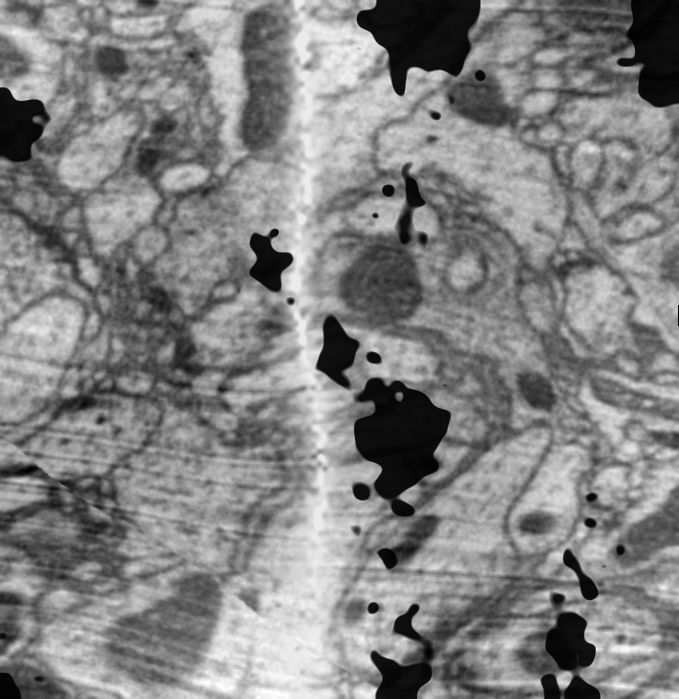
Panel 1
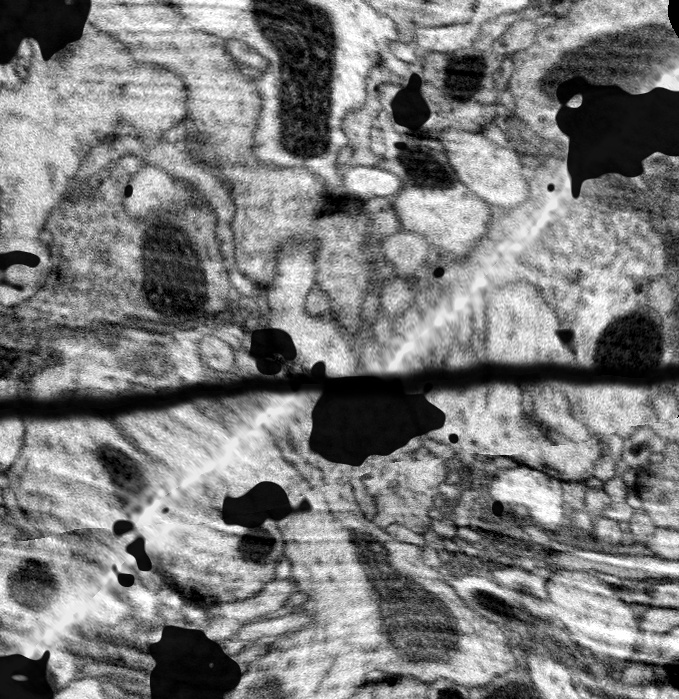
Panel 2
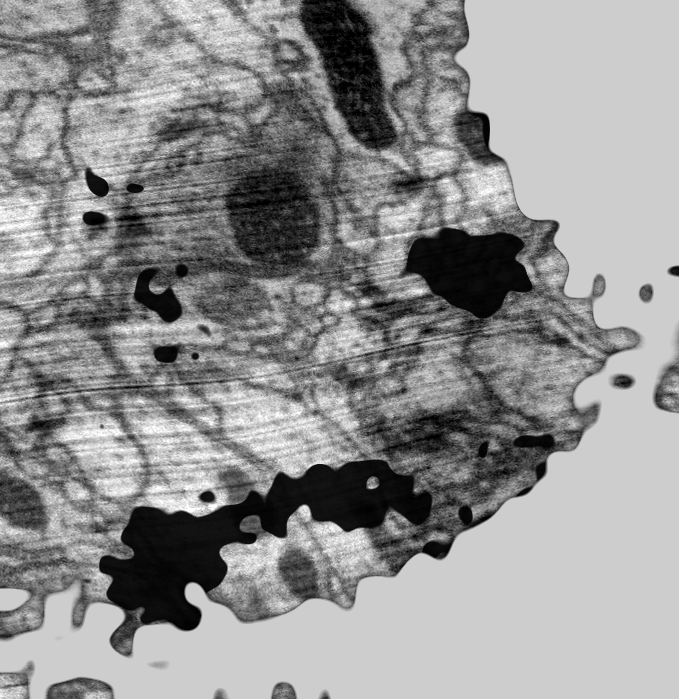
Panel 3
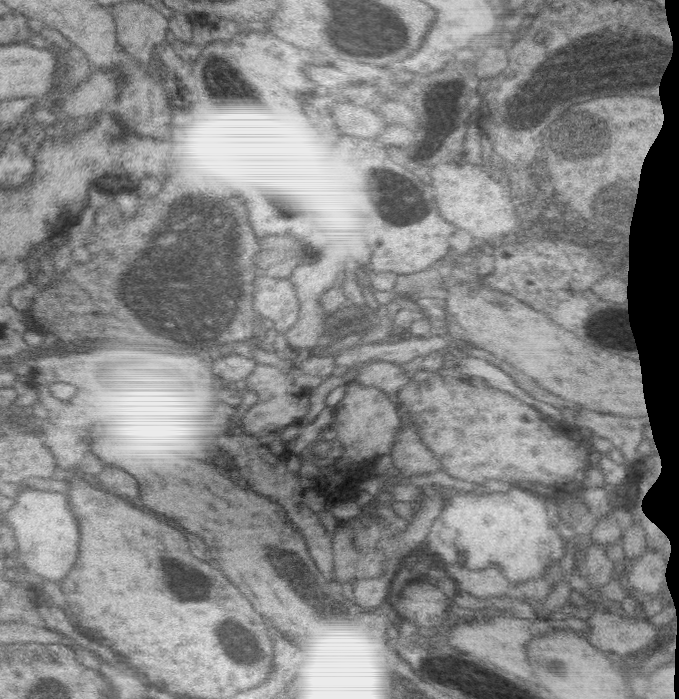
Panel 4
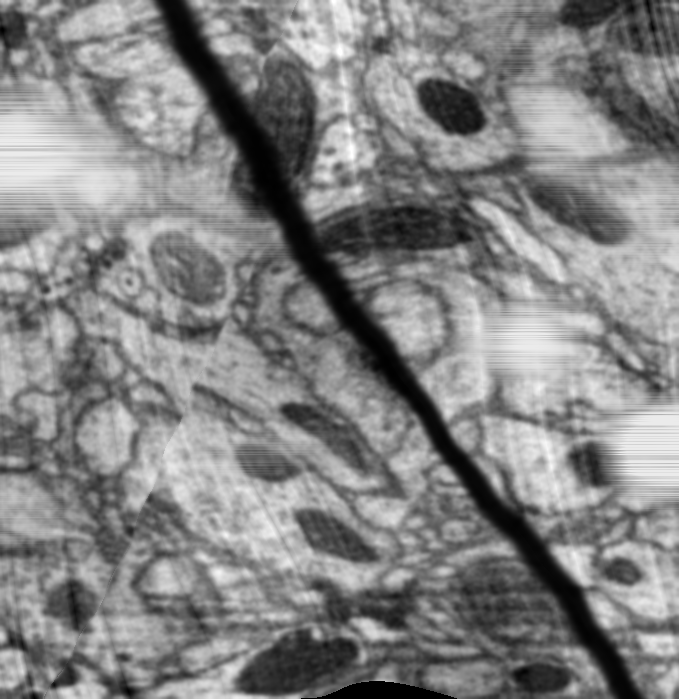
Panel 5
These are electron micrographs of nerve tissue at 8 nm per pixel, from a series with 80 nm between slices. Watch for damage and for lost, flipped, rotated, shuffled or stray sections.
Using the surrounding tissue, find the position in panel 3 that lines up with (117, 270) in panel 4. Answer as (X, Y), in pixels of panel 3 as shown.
(229, 177)

